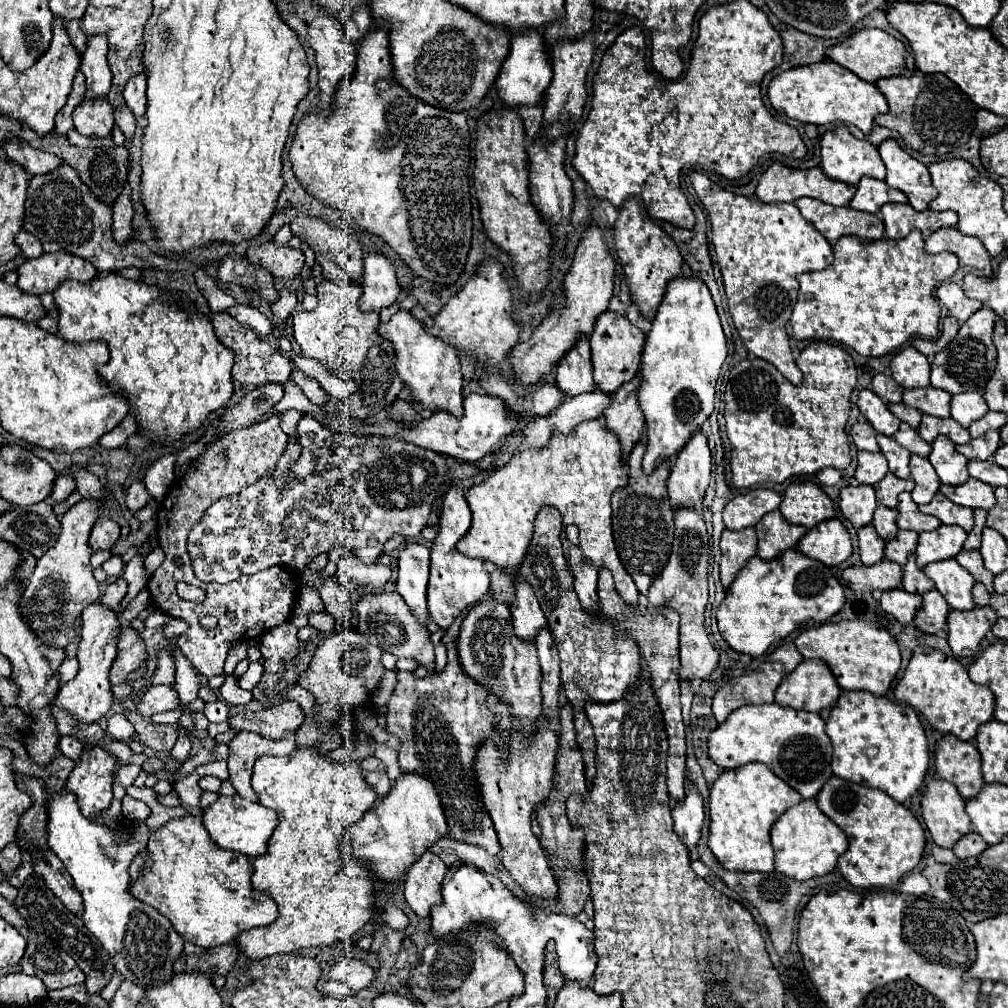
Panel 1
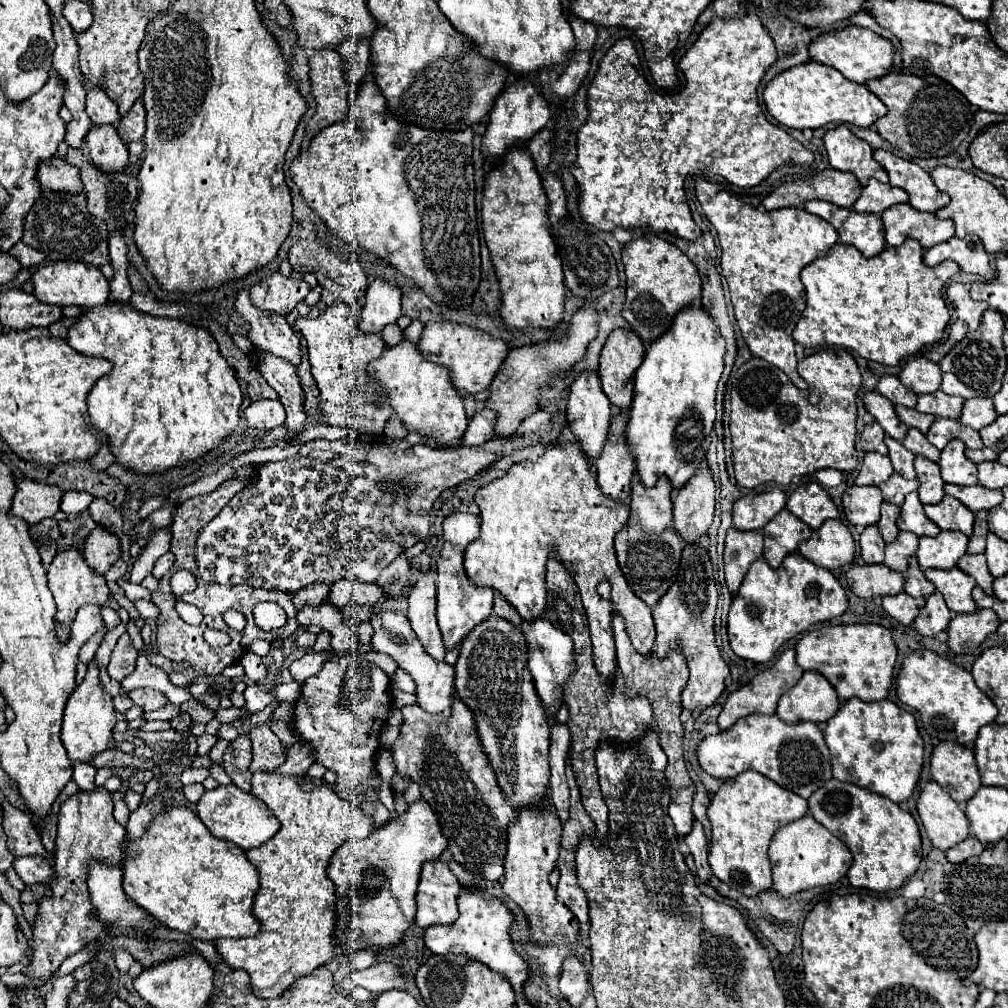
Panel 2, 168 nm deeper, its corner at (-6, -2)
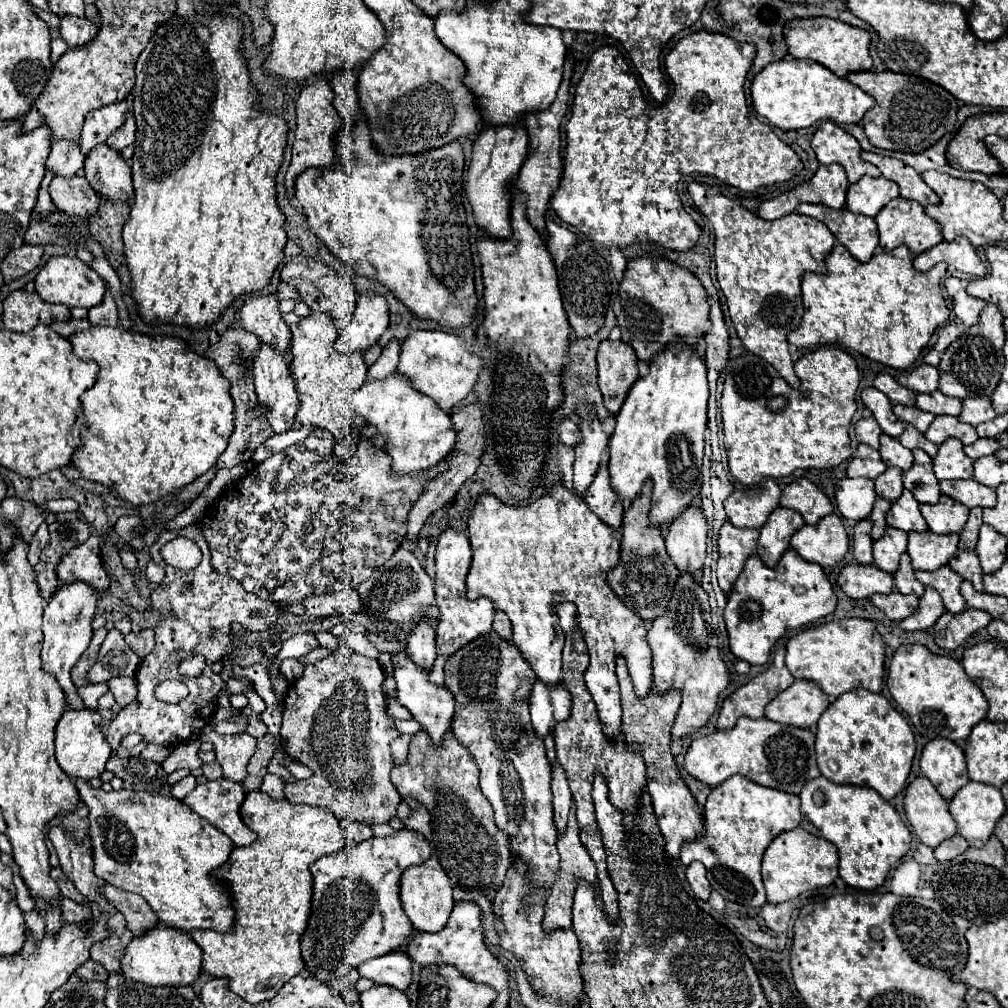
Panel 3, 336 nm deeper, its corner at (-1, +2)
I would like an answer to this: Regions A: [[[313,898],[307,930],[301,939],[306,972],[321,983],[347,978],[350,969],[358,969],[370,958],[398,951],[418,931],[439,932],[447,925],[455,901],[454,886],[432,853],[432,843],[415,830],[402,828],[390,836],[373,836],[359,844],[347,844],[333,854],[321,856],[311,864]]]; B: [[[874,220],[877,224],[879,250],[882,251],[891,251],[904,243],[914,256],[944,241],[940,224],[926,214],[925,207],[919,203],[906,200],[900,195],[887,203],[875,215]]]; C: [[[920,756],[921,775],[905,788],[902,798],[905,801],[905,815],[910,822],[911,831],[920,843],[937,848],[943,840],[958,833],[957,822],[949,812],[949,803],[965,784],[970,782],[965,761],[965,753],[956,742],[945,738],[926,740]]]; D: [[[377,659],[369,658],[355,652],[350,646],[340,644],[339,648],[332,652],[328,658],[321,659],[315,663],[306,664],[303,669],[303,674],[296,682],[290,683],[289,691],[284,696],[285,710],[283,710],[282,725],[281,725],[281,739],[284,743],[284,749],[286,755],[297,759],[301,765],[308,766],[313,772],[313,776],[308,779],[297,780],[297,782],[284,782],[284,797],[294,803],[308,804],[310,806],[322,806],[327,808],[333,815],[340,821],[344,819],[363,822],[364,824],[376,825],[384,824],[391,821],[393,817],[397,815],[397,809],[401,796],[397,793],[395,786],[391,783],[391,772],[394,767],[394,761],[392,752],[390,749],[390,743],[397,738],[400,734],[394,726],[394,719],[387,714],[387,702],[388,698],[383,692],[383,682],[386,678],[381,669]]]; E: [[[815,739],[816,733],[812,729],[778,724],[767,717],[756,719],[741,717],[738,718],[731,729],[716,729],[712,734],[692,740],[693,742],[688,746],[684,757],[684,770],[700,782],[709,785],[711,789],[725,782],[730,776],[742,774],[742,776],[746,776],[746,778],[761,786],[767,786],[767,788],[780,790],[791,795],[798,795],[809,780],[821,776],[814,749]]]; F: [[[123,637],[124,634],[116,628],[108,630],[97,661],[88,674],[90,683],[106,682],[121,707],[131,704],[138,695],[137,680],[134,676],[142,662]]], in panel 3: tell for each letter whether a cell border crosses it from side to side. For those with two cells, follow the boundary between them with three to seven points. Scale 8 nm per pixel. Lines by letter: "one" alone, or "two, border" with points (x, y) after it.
A: two, border (432, 856), (421, 863), (411, 865), (400, 876), (399, 890), (402, 909), (415, 931)
B: one
C: two, border (921, 774), (930, 781), (947, 801)
D: one
E: one
F: two, border (133, 677), (116, 676), (111, 677), (107, 682)

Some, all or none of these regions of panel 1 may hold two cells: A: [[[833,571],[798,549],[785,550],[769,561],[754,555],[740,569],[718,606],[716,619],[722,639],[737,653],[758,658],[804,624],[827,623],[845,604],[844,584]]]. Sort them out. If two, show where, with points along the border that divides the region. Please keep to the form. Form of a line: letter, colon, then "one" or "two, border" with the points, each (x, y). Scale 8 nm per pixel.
A: one

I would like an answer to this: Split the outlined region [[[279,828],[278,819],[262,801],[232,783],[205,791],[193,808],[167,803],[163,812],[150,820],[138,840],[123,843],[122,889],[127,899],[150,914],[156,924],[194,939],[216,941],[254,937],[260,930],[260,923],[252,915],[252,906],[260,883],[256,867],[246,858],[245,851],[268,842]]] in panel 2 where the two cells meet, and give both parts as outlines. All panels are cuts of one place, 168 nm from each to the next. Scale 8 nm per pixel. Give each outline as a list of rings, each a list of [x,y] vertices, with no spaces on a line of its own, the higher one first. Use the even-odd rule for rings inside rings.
[[[232,783],[205,791],[204,795],[193,804],[193,808],[212,835],[237,844],[244,851],[262,846],[275,836],[280,828],[278,819],[273,817],[272,812],[262,801]]]
[[[167,803],[138,840],[123,843],[123,853],[122,889],[127,899],[150,914],[156,924],[201,941],[254,937],[260,930],[260,923],[252,915],[254,897],[260,887],[256,867],[237,844],[212,835],[192,806]]]

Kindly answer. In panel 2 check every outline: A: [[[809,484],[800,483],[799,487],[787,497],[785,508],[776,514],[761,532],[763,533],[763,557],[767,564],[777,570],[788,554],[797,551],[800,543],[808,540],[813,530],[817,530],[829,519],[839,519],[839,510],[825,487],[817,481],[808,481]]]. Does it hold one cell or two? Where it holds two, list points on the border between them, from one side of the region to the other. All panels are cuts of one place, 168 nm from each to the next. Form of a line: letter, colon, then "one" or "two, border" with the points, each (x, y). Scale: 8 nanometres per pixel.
A: two, border (785, 508), (799, 517), (813, 529)

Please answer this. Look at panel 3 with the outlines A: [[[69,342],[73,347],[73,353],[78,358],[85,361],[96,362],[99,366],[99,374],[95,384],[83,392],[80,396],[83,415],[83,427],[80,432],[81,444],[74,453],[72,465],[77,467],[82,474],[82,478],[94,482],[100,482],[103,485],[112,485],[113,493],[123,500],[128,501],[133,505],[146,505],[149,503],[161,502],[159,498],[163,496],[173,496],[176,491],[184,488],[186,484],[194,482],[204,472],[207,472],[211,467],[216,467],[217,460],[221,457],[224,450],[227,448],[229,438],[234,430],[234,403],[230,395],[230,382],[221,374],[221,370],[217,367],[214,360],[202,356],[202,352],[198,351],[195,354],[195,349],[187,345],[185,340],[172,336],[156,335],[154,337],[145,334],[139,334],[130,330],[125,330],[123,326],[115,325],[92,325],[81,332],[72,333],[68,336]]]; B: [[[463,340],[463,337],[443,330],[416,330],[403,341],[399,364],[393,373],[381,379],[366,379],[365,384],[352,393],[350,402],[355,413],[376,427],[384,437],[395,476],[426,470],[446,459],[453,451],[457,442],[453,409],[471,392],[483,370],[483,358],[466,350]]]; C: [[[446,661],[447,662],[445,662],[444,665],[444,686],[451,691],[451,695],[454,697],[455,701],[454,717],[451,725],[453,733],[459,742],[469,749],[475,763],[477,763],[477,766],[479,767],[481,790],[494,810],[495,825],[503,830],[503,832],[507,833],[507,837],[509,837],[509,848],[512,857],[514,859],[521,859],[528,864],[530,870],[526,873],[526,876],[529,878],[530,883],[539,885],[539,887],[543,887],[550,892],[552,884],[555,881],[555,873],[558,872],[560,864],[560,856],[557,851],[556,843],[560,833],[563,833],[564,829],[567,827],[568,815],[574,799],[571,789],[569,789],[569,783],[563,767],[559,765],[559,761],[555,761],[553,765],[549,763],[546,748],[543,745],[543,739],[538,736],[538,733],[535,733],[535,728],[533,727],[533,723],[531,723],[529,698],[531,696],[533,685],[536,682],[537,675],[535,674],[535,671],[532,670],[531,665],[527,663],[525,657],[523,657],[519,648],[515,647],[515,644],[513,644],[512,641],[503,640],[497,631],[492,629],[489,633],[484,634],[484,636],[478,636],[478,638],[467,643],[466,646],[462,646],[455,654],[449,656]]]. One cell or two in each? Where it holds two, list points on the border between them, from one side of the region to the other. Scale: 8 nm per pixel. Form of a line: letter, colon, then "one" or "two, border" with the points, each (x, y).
A: one
B: two, border (396, 369), (406, 375), (416, 389), (430, 396), (443, 409), (452, 411)
C: two, border (552, 765), (549, 789), (551, 792), (553, 820), (559, 833)

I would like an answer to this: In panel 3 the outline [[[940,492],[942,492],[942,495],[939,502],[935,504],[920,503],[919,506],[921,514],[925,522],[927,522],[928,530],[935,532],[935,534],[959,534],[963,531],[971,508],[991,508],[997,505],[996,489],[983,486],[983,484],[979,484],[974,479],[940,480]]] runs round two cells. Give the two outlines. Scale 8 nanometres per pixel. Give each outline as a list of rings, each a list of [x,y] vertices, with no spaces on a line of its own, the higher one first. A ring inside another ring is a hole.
[[[974,479],[940,480],[940,492],[966,508],[991,508],[997,505],[996,489],[983,486]]]
[[[941,495],[935,504],[920,503],[921,514],[928,530],[935,534],[961,533],[968,520],[970,509],[957,500]]]

